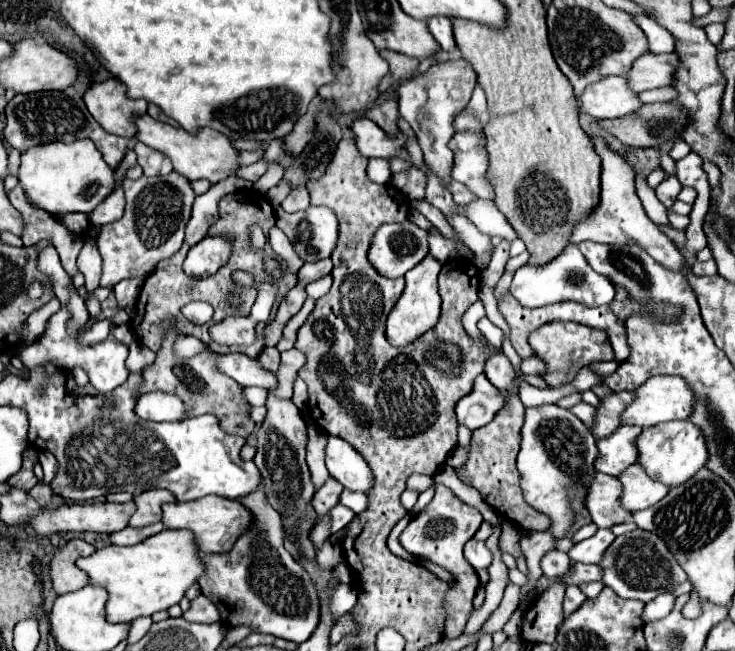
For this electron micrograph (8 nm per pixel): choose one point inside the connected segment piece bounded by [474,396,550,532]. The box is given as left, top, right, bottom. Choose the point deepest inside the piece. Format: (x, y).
(501, 490)

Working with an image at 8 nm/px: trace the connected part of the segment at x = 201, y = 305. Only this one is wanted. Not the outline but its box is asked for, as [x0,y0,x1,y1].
[182,302,214,325]

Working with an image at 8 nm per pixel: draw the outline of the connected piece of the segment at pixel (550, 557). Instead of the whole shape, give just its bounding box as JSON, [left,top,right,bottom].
[542,552,570,576]

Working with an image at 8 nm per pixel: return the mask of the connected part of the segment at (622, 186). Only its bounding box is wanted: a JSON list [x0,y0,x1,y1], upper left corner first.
[570,136,684,270]

